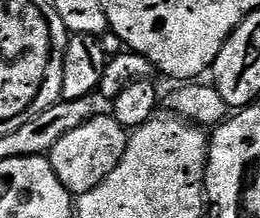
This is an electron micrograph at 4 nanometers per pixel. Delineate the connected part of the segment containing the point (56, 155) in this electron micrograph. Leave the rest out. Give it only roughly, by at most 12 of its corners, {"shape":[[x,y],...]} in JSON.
{"shape":[[111,115],[67,131],[47,156],[80,195],[123,159],[129,133]]}

